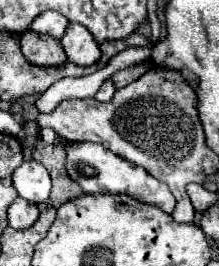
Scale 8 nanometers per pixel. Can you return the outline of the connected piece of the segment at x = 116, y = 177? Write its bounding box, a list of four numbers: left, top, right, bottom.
[67,142,175,214]

